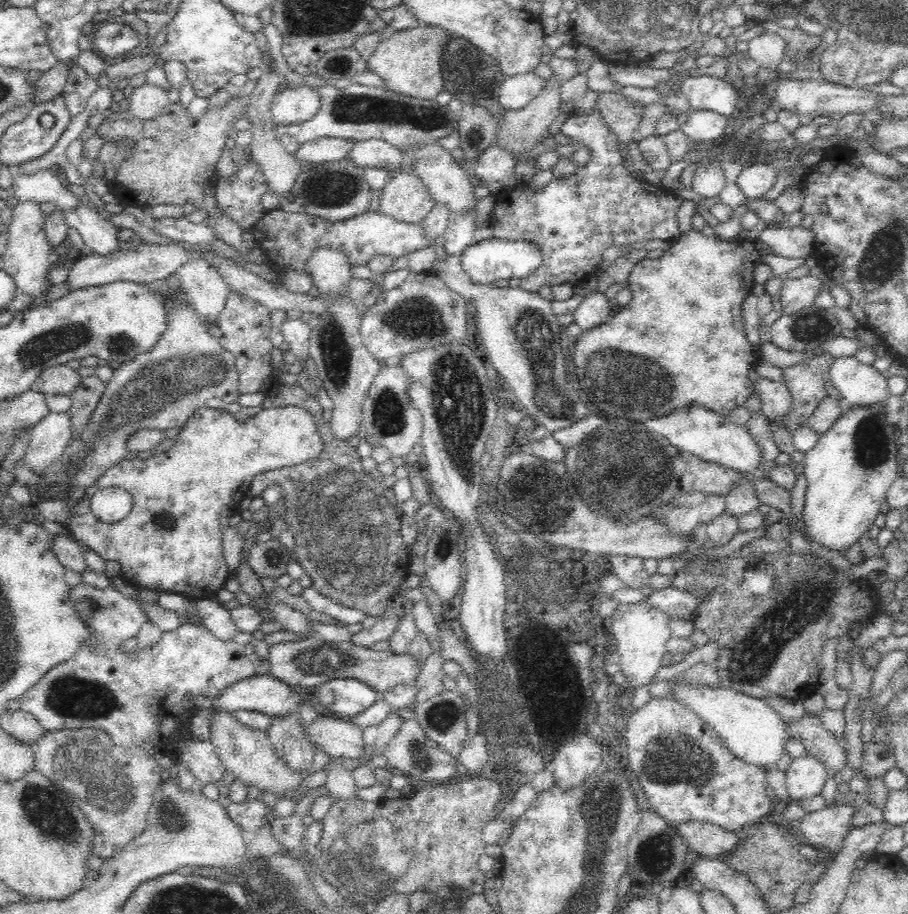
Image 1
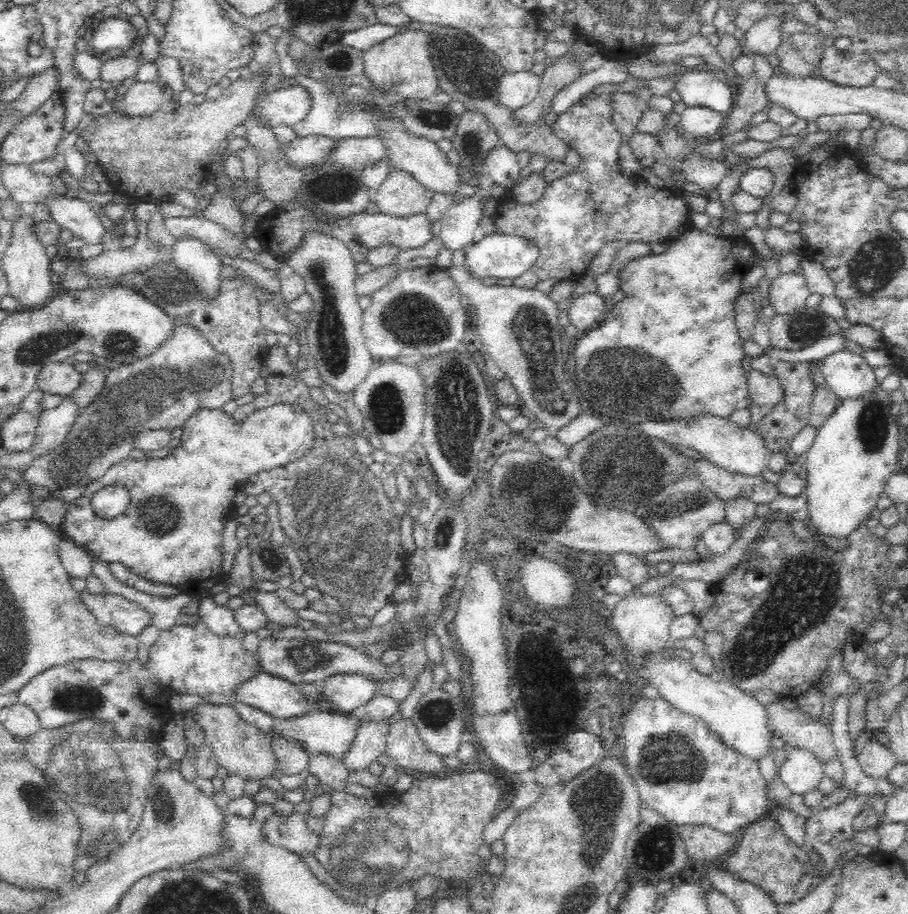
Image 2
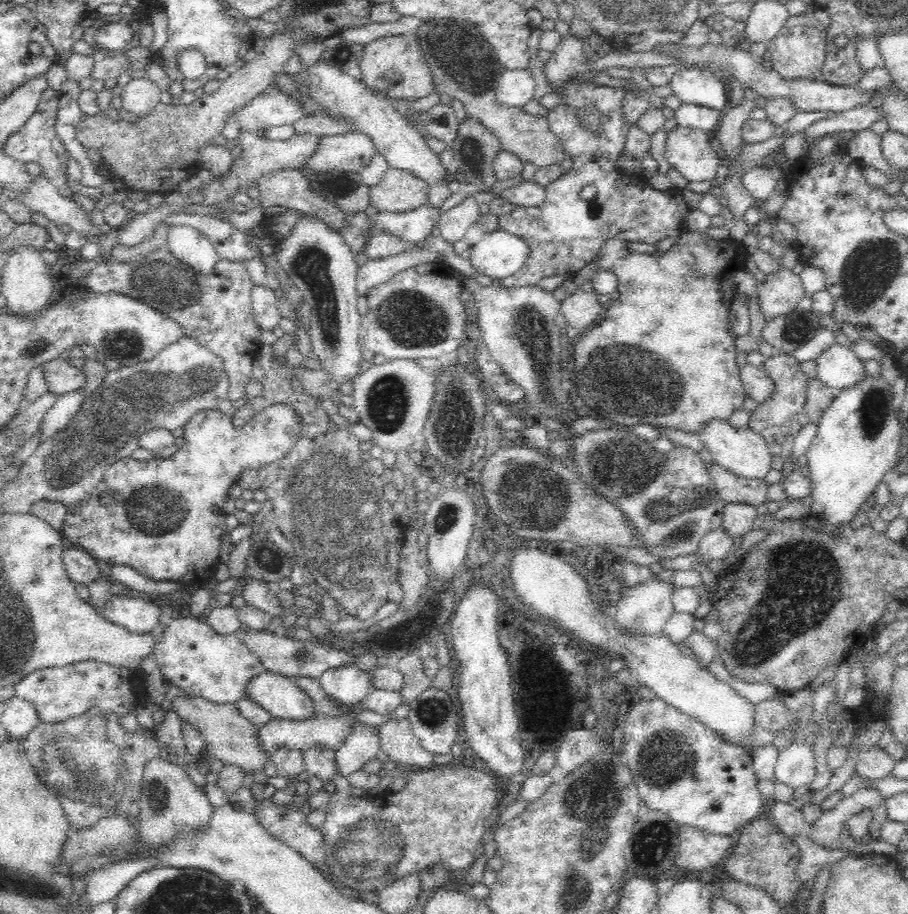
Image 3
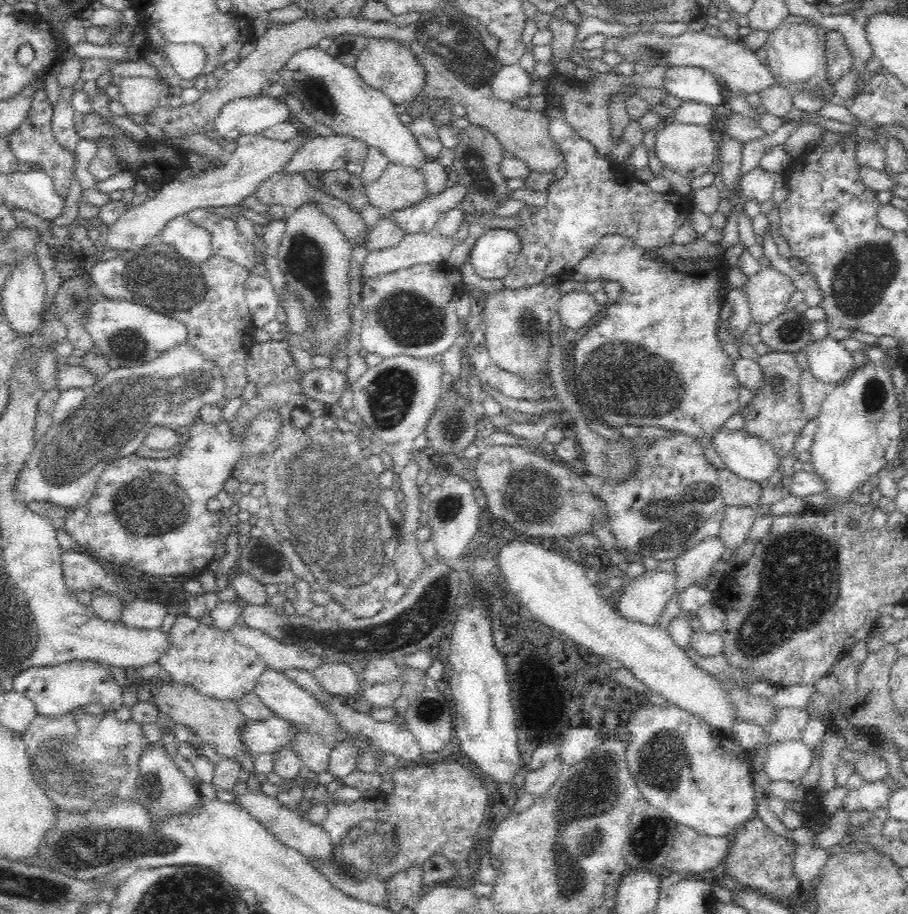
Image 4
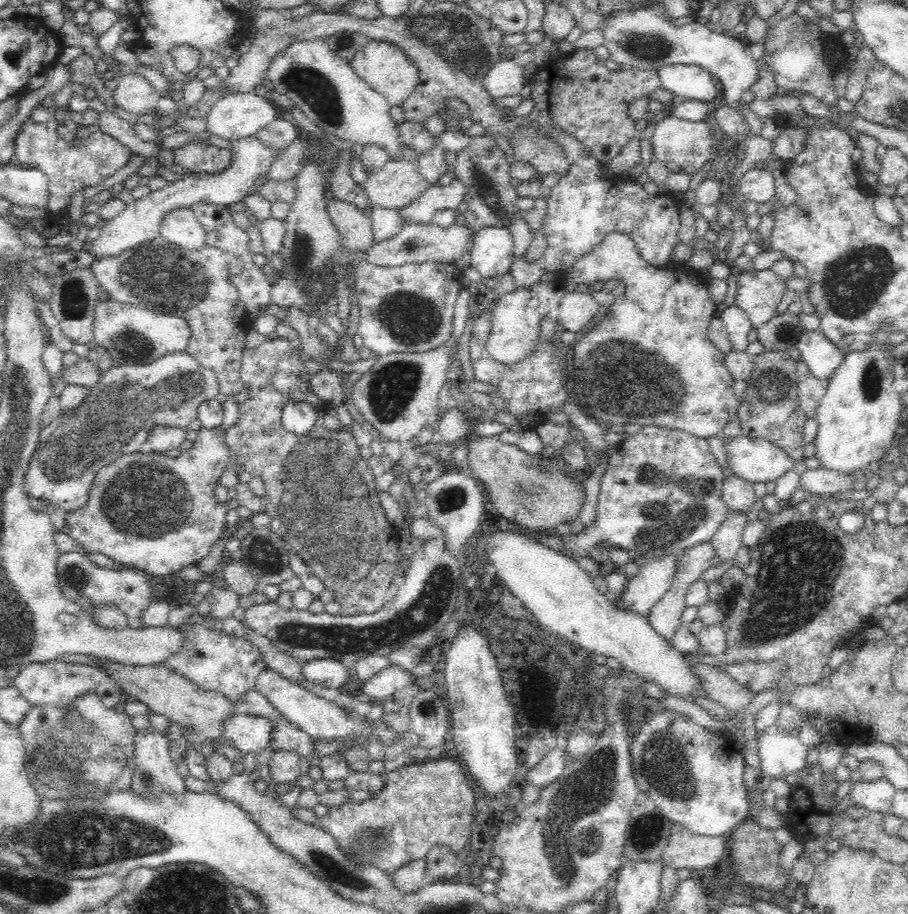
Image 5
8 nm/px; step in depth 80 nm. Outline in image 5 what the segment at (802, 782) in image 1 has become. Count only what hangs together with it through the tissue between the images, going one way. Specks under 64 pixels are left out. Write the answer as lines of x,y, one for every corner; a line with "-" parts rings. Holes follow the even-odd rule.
777,723
755,737
760,771
770,779
796,775
806,764
809,748
797,736
780,730

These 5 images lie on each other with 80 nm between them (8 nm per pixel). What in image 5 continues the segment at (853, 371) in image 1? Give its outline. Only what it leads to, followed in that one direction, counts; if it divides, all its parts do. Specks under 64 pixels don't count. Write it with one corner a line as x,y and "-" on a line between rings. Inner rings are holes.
810,329
800,331
795,347
812,374
826,381
832,376
833,370
839,367
844,354
842,347
830,342
821,331

